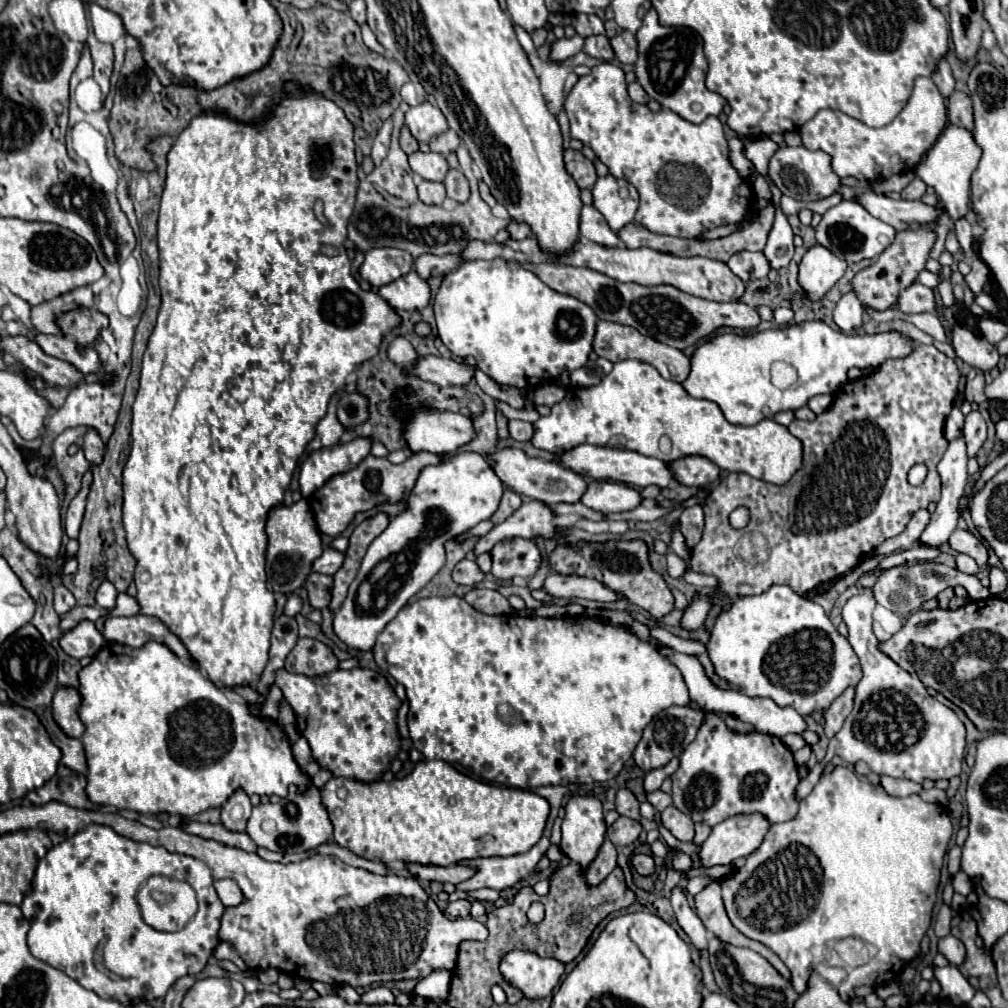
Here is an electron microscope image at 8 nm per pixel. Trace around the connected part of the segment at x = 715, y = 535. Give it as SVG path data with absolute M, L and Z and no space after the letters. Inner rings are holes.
M918 343L908 357L886 359L876 373L844 383L840 391L836 391L832 405L818 415L816 421L794 419L788 425L790 433L804 445L802 469L790 479L790 483L780 487L746 473L728 473L718 487L712 489L702 505L706 527L700 543L692 549L692 569L718 577L720 593L730 597L760 595L772 585L788 585L798 595L805 595L820 583L852 571L860 563L860 557L872 555L880 543L902 533L918 509L926 509L940 499L940 475L936 463L948 447L944 419L958 395L958 381L960 371L950 357L940 353L934 345ZM916 463L928 467L928 475L920 487L912 487L906 479L908 469ZM740 505L750 511L750 525L744 529L732 529L728 515ZM748 529L760 531L768 541L767 547L755 547L750 541L752 532L748 533Z

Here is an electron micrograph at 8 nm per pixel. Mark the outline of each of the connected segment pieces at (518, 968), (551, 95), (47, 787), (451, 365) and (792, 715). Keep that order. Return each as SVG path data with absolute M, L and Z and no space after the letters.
M512 951L502 959L500 971L510 985L518 988L528 999L552 995L564 973L564 963L552 957L538 957L528 951Z
M540 61L540 65L536 65L536 75L540 77L540 87L542 87L542 93L546 95L550 111L558 115L563 147L567 149L571 141L570 127L568 116L562 109L562 103L564 103L564 81L568 77L568 69L564 65L554 65L554 63Z
M64 765L58 767L56 775L44 783L40 789L30 791L28 799L34 805L44 805L50 801L60 801L70 807L78 809L98 809L98 805L92 805L86 797L86 777L82 773L76 773Z
M418 357L418 363L412 367L418 377L428 379L430 383L436 385L468 385L474 379L478 367L470 367L466 363L456 363L452 359L444 357Z
M662 647L660 651L680 669L680 673L682 673L688 689L690 689L690 701L696 703L700 709L706 709L706 711L712 711L712 713L734 715L740 721L752 723L756 731L770 733L774 737L782 737L786 733L804 733L806 731L806 721L804 721L804 717L796 709L792 709L792 707L780 707L780 705L776 705L768 697L748 697L746 693L742 693L738 689L720 689L720 687L716 687L708 679L708 675L704 673L704 667L698 661L698 657L690 657L690 655L678 653L678 651L670 649L670 647Z

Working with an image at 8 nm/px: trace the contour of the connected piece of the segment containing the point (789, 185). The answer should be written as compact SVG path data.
M780 147L774 157L770 159L770 167L768 167L768 177L772 179L772 183L788 197L796 199L796 201L820 201L824 197L834 195L836 191L840 191L842 183L840 177L832 171L832 159L828 153L824 151L810 151L806 147Z

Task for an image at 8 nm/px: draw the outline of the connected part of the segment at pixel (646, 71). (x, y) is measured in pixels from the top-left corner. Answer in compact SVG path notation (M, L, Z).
M650 9L644 15L642 27L636 31L638 41L638 61L634 63L636 79L644 87L644 91L656 99L664 109L670 109L692 123L702 123L710 115L720 115L726 99L714 91L708 91L704 85L706 79L706 63L696 63L696 77L694 77L694 89L678 89L684 81L686 67L694 55L696 49L702 49L702 37L696 33L692 37L688 31L680 27L664 27L658 23L658 13Z

